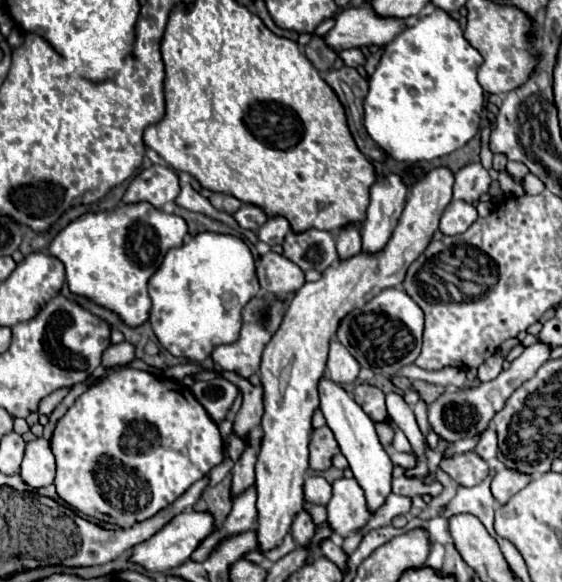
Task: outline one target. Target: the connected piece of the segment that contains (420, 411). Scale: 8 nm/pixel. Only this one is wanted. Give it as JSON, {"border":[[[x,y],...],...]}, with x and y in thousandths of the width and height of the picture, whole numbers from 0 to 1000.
{"border":[[[746,687],[746,691],[738,694],[735,708],[738,708],[738,718],[742,718],[742,729],[746,729],[749,742],[760,749],[760,742],[763,742],[763,725],[760,725],[760,694]]]}

